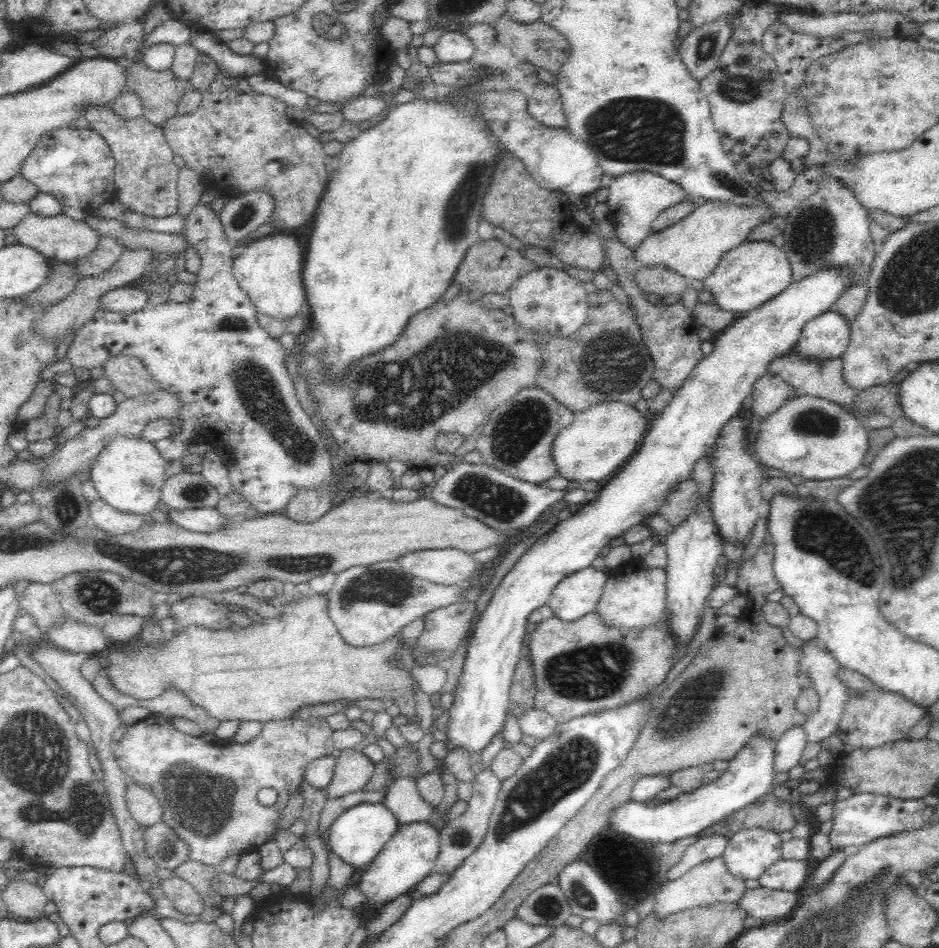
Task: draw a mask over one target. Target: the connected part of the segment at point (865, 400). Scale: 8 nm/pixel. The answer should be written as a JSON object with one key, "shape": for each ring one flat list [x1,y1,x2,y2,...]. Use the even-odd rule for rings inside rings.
{"shape":[[887,382,860,391,849,410,868,431,891,428,895,421,904,417,898,401,898,384]]}

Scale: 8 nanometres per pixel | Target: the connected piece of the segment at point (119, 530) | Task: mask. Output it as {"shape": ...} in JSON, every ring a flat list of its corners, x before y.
{"shape":[[102,498,89,505,89,518,91,524,108,534,128,534,140,530,140,526,148,519,144,514,120,512]]}

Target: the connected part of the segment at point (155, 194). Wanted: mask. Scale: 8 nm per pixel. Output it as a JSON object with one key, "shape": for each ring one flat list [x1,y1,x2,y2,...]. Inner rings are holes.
{"shape":[[88,104,82,116,91,124,92,129,103,132,105,142,117,162,115,167,116,197,126,208,152,216,165,218,177,213,179,206,178,178,180,168,174,164,175,153,165,140,163,127,148,122,143,116,124,120,114,112,111,104,96,106]]}

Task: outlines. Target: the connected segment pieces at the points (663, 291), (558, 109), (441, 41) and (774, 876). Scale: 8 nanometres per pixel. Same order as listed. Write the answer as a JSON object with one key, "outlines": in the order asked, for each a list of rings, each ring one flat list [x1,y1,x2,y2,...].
{"outlines":[[[667,266,638,267,635,282,645,294,656,294,660,297,670,294,682,296,687,290,688,280,670,270]],[[544,83,534,86,532,97,527,100,529,115,548,128,567,128,560,91]],[[446,30,433,45,440,63,460,62,476,55,473,42,459,30]],[[805,860,776,861,768,870,762,873,758,880,762,887,772,890,799,891,808,874,808,864]]]}

